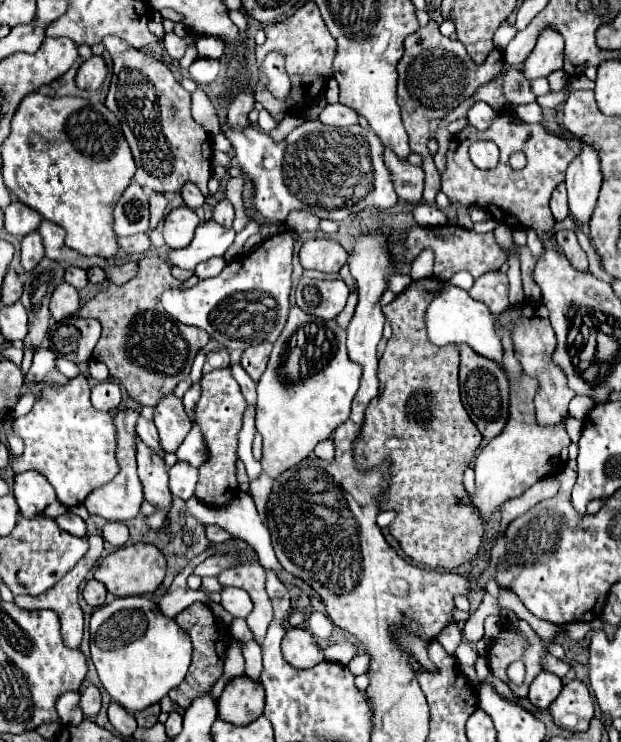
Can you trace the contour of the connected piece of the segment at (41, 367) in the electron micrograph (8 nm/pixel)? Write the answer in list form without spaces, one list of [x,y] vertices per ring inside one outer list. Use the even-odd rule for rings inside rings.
[[[42,347],[36,349],[32,367],[30,367],[28,375],[26,375],[26,383],[28,383],[28,381],[42,381],[44,375],[46,375],[46,371],[54,369],[54,361],[56,361],[54,351],[50,351],[50,349],[42,349]]]

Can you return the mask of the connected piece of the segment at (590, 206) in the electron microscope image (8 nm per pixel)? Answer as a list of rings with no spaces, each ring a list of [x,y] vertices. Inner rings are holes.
[[[582,143],[582,151],[578,153],[578,159],[574,159],[566,169],[566,187],[568,187],[568,205],[570,215],[578,223],[588,223],[590,215],[596,207],[598,191],[602,187],[602,169],[600,169],[600,157],[598,151]]]

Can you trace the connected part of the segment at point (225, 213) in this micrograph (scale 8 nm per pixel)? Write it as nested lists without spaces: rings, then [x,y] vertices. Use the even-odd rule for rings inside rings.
[[[220,199],[220,201],[216,203],[216,207],[214,207],[214,215],[212,215],[212,217],[214,217],[218,223],[230,227],[232,221],[234,221],[234,207],[232,207],[232,203],[230,203],[228,199]]]

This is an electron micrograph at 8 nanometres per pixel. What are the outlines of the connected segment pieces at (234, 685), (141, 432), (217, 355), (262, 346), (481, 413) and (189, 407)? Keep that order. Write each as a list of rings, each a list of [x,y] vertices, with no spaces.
[[[240,675],[226,683],[218,699],[218,717],[234,723],[246,725],[262,715],[264,709],[264,689],[262,683]]]
[[[144,417],[138,419],[136,423],[136,431],[138,431],[138,437],[150,447],[154,449],[154,453],[158,453],[160,457],[164,457],[164,451],[160,447],[160,441],[158,441],[158,431],[156,431],[156,425],[152,421],[146,421]]]
[[[220,349],[220,351],[214,351],[214,353],[206,355],[204,373],[210,373],[214,369],[224,369],[224,367],[230,367],[230,357],[228,357],[226,349]]]
[[[258,343],[242,353],[240,365],[246,369],[246,373],[252,377],[252,381],[258,381],[260,375],[264,373],[270,351],[272,351],[272,343]]]
[[[460,345],[460,393],[462,393],[462,403],[482,433],[486,441],[494,439],[502,429],[506,427],[506,421],[510,417],[510,383],[506,371],[496,363],[490,361],[470,349],[470,345]]]
[[[196,383],[196,385],[192,385],[192,387],[186,391],[186,395],[184,395],[184,405],[186,405],[186,411],[188,411],[190,419],[194,417],[194,405],[196,405],[196,401],[198,401],[198,397],[200,397],[200,385]]]

